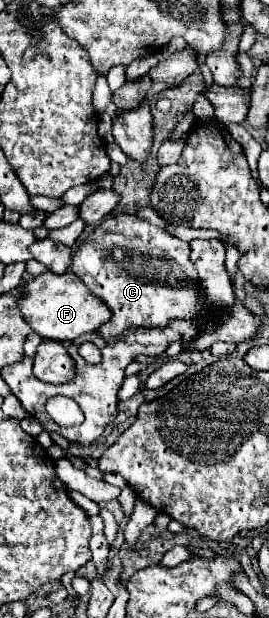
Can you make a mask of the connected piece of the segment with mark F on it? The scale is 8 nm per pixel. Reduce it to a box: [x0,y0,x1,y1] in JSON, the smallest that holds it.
[18,272,112,340]

